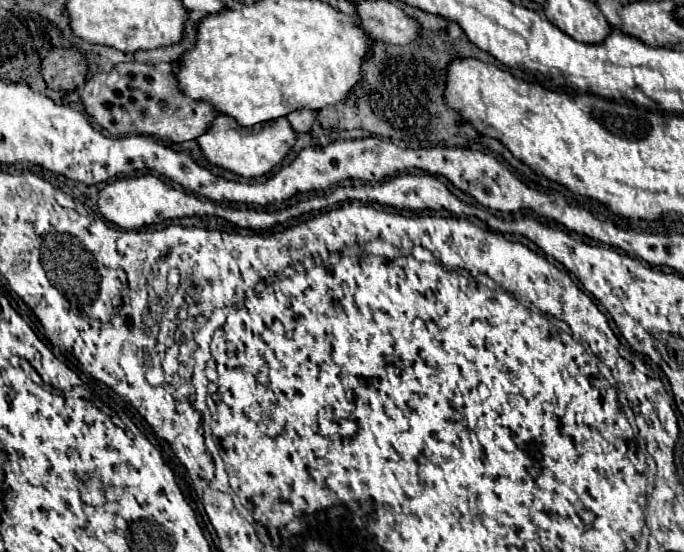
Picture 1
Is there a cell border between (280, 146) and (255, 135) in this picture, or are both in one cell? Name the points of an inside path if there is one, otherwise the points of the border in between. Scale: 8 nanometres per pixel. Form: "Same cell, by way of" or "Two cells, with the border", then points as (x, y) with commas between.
Same cell, by way of (268, 142)

